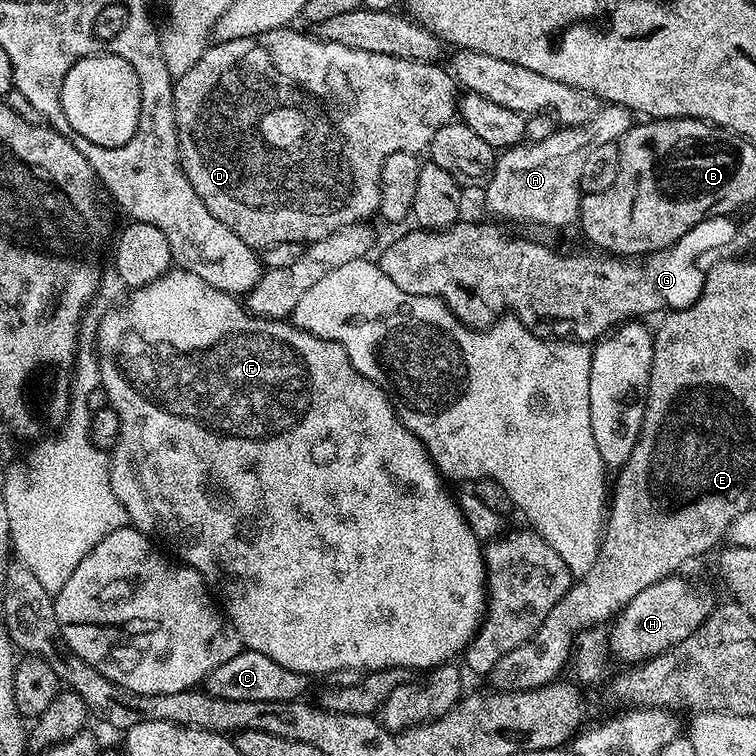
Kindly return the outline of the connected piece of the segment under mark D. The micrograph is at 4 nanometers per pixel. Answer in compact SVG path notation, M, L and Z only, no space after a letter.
M292 26L275 28L257 36L234 38L225 44L219 42L213 43L202 54L202 58L198 58L198 62L194 62L190 66L190 70L186 70L186 74L175 77L172 85L172 89L174 90L174 122L176 123L178 146L180 147L180 169L186 174L190 186L194 186L194 194L198 194L198 198L202 198L206 210L210 210L210 214L214 214L214 218L218 218L218 222L222 222L230 230L234 230L234 234L238 234L238 238L242 238L242 242L246 242L246 246L250 246L253 250L272 248L275 244L300 244L299 246L307 246L315 240L326 238L334 234L336 230L342 230L351 224L364 224L368 222L371 216L375 217L377 215L380 206L380 171L382 170L382 162L386 158L390 158L390 154L394 154L395 152L420 154L423 148L425 151L431 145L434 134L438 134L438 130L442 130L442 126L453 123L454 117L458 112L458 85L452 79L452 73L448 71L447 67L441 66L436 62L423 64L417 60L394 58L390 54L370 54L366 50L350 50L350 46L342 46L338 42L321 40L315 35L312 35L313 37L307 36L306 33L295 32L294 29L295 27Z

